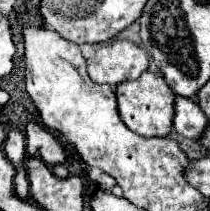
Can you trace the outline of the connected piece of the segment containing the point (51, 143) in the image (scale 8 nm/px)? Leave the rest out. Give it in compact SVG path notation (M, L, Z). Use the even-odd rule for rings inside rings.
M34 122L26 126L26 152L30 156L42 158L46 164L62 164L66 160L60 142Z

